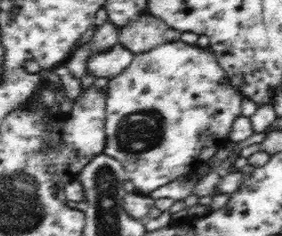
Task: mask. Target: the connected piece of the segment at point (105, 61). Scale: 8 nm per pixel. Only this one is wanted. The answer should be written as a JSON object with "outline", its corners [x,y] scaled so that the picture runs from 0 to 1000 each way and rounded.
{"outline":[[[404,186],[369,220],[326,220],[309,254],[305,305],[333,326],[355,322],[383,335],[418,322],[450,280],[461,280],[475,225],[440,203],[429,186]]]}

